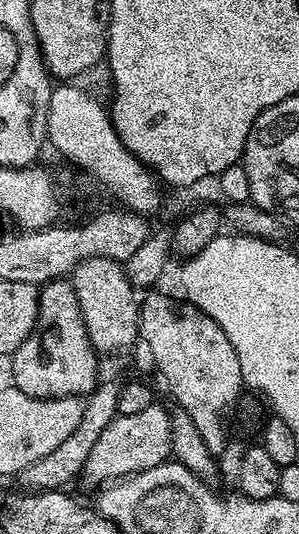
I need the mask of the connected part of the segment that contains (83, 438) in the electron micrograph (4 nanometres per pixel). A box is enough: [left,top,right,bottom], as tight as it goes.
[20,379,121,492]

